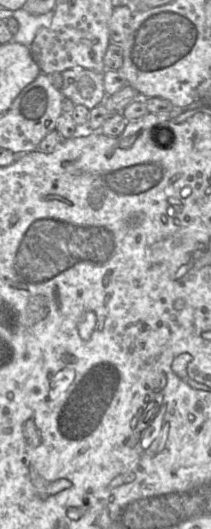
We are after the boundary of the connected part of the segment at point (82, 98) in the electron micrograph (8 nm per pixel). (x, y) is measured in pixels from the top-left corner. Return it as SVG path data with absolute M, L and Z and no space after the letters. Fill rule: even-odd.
M72 68L61 74L61 92L75 105L84 105L91 110L106 97L103 74L85 68Z

